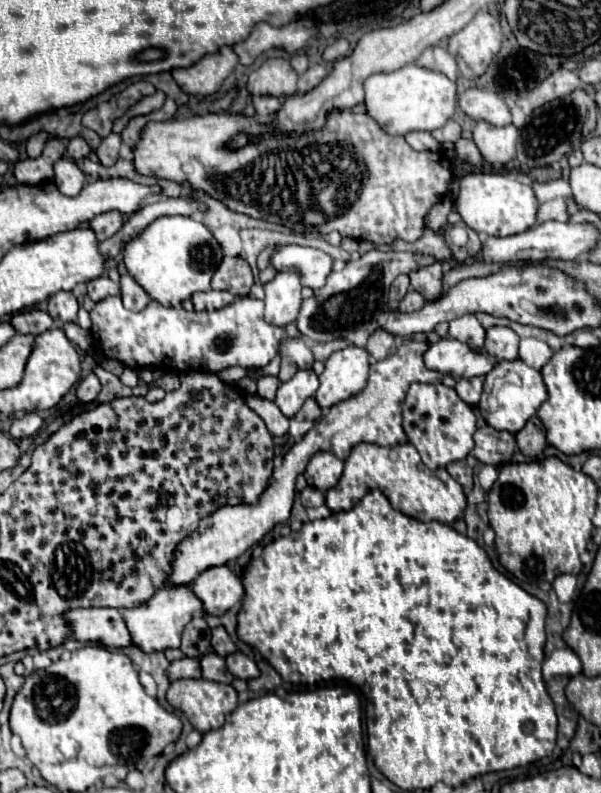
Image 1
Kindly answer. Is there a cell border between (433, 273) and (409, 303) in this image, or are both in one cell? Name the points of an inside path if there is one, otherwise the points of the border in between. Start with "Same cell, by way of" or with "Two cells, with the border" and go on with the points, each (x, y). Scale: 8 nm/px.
Two cells, with the border (411, 287), (414, 290), (420, 292), (420, 294), (422, 294), (422, 296), (427, 301)

